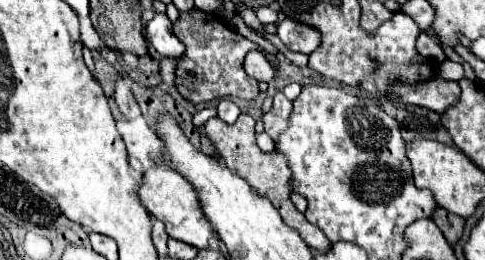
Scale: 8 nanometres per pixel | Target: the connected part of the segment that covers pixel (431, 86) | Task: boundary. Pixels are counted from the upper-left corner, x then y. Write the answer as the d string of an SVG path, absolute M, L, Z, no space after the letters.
M432 78L424 84L416 86L406 86L406 84L396 84L390 94L404 104L416 104L416 106L426 106L432 112L444 112L444 108L452 106L456 98L460 98L460 86L458 82L450 82L444 78Z

